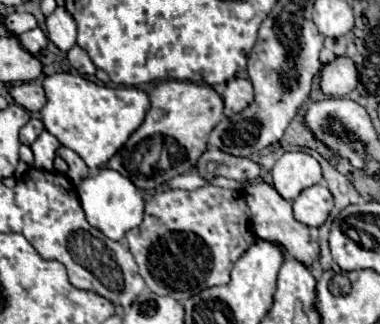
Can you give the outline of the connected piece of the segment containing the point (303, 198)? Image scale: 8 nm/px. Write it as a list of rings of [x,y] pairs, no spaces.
[[[312,185],[300,193],[294,201],[296,221],[308,227],[320,227],[334,207],[332,193],[324,185]]]

